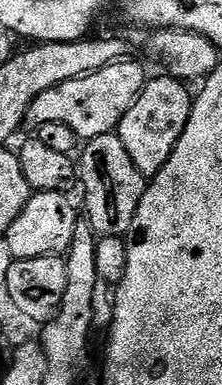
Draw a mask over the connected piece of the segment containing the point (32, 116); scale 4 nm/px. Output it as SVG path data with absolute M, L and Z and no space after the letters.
M125 58L114 66L106 66L106 70L50 86L50 90L42 90L42 94L38 94L38 98L34 98L28 107L26 120L36 130L50 122L62 122L74 130L76 137L87 142L119 129L122 118L126 118L126 110L134 106L145 83L143 66L135 64L132 58Z

